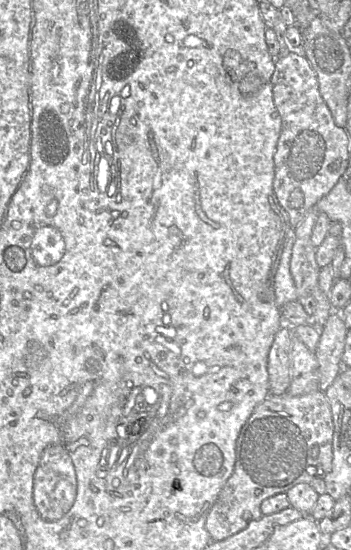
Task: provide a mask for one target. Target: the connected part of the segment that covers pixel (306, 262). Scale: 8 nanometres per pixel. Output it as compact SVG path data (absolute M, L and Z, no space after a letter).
M310 209L295 228L295 242L292 248L290 272L293 277L297 301L312 295L313 289L318 286L320 267L315 253L316 247L311 242L311 235L318 213Z

